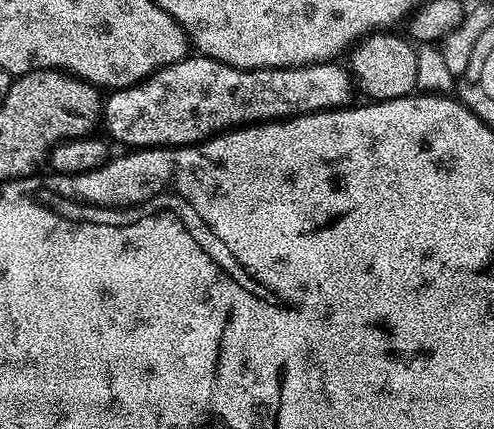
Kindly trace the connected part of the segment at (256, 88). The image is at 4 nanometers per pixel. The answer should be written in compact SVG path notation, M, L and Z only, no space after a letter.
M201 53L195 56L195 59L187 57L179 63L173 63L171 67L165 67L134 87L111 90L105 96L100 116L101 126L106 126L105 134L115 144L123 143L126 149L189 147L192 143L202 143L211 135L220 135L236 127L273 123L279 119L345 107L351 102L350 94L356 91L349 70L343 64L341 67L338 61L305 63L303 67L258 67L254 71L245 71L208 59Z

